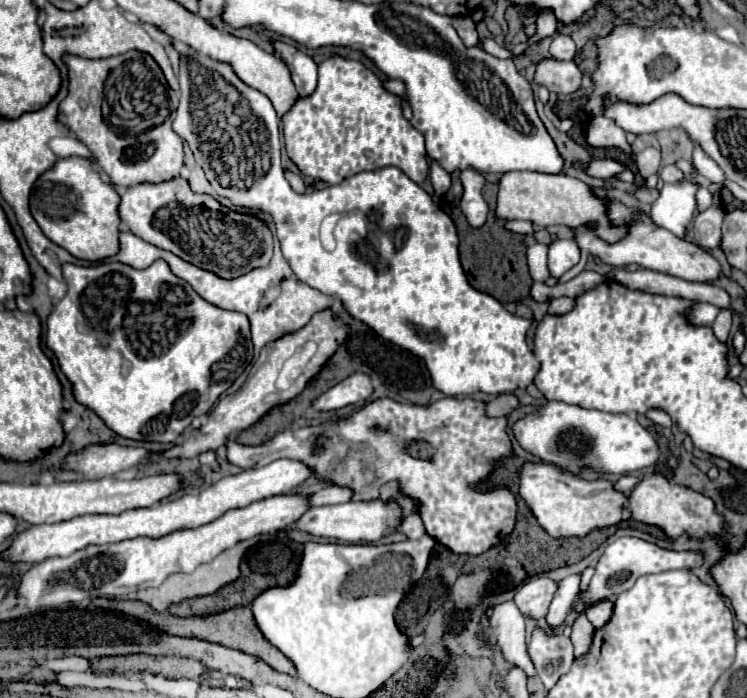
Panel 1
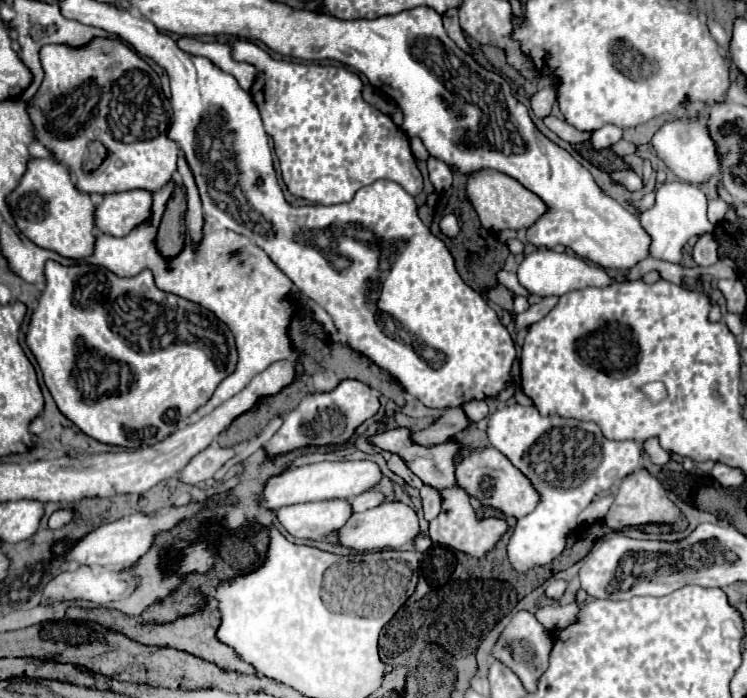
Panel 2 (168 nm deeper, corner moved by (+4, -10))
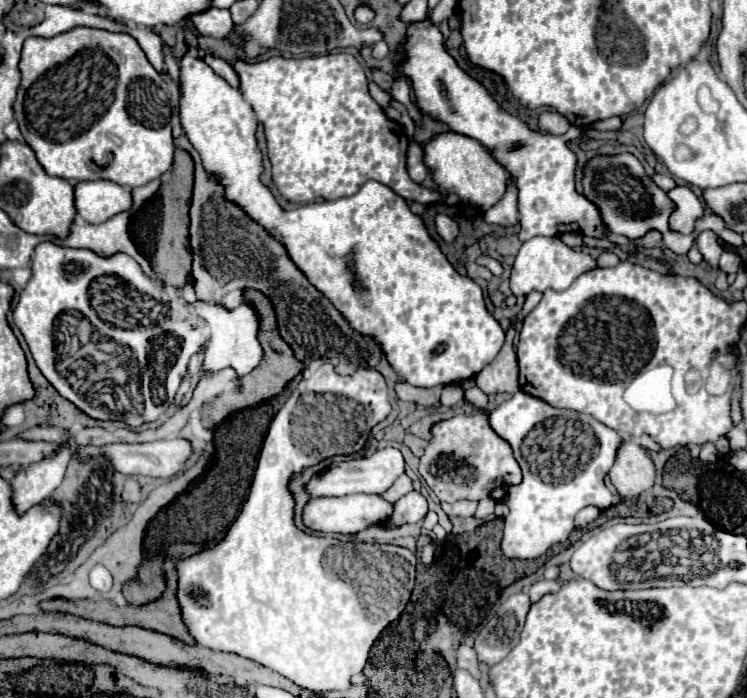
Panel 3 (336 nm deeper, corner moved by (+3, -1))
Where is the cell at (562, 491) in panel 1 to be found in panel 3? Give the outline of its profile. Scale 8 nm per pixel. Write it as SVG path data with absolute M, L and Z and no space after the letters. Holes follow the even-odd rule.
M476 410L474 414L458 414L458 416L452 416L448 420L440 420L440 422L434 422L432 428L432 440L428 442L422 458L420 458L420 474L422 478L426 480L426 484L434 490L434 494L442 500L442 502L456 502L456 500L482 500L488 496L488 490L492 490L492 486L496 486L496 480L500 478L500 482L520 482L522 478L522 472L520 472L520 466L512 454L512 448L510 444L500 438L492 426L490 426L490 412L484 412L484 410Z

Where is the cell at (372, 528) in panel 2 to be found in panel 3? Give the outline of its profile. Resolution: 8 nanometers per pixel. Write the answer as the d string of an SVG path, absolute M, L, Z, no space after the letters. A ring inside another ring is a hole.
M408 492L394 504L394 514L390 518L392 526L402 526L408 522L420 522L424 520L428 512L428 502L420 492Z

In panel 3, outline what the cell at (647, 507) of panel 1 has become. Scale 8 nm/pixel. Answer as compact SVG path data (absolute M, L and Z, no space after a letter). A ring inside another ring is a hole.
M622 436L622 444L618 446L616 460L608 476L618 494L634 498L640 492L652 488L656 472L648 452L642 446L634 444L628 436Z

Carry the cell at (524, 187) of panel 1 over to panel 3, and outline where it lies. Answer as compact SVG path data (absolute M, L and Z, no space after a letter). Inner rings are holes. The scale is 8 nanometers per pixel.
M440 132L426 144L422 144L422 160L424 166L430 170L432 180L442 194L442 200L448 194L456 194L462 202L470 202L478 210L488 210L492 202L500 200L504 194L506 170L492 158L492 154L474 138L468 138L458 132Z

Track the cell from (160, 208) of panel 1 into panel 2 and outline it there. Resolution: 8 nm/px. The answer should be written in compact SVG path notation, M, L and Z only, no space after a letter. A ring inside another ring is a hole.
M145 189L105 195L103 203L95 209L95 225L99 231L113 237L129 235L137 225L153 215L153 195Z

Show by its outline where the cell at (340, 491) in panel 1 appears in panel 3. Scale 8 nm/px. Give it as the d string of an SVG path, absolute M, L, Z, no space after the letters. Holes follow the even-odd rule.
M402 474L396 482L394 482L394 486L388 490L388 492L384 492L382 494L382 498L386 498L388 502L396 502L398 498L402 498L404 494L408 494L412 490L412 480L406 476L406 474Z

